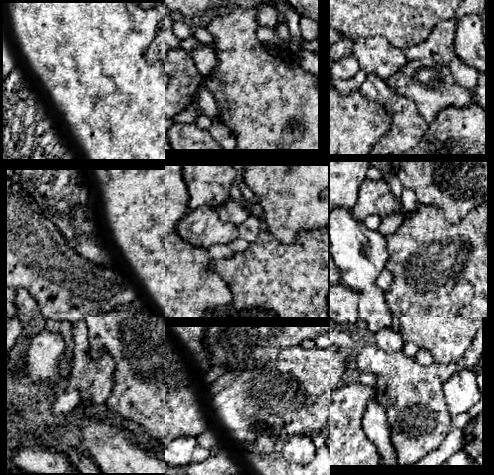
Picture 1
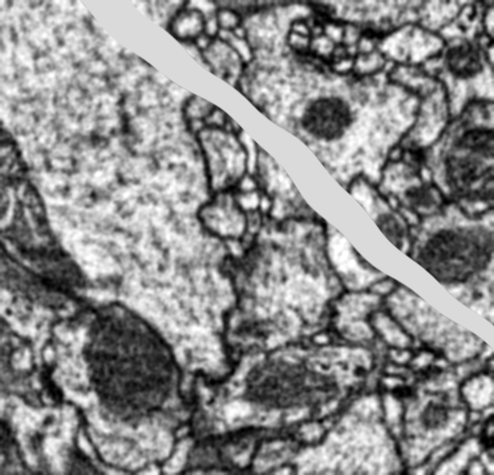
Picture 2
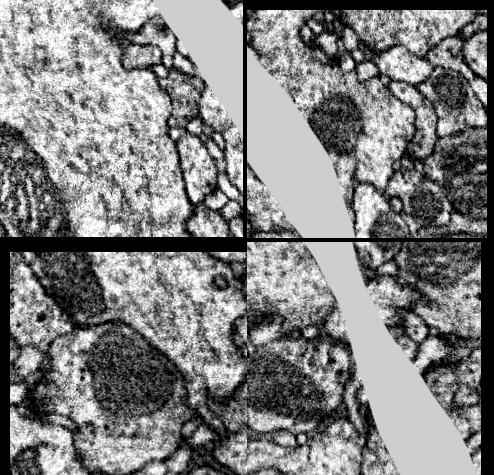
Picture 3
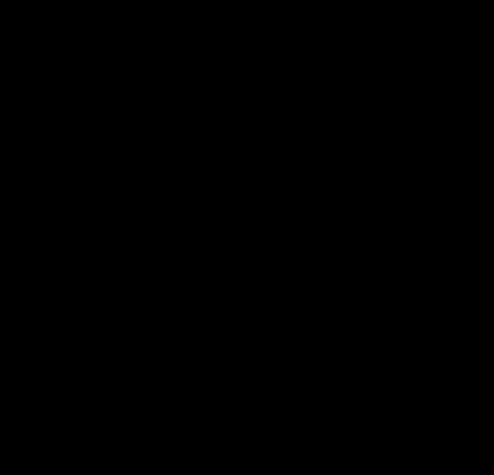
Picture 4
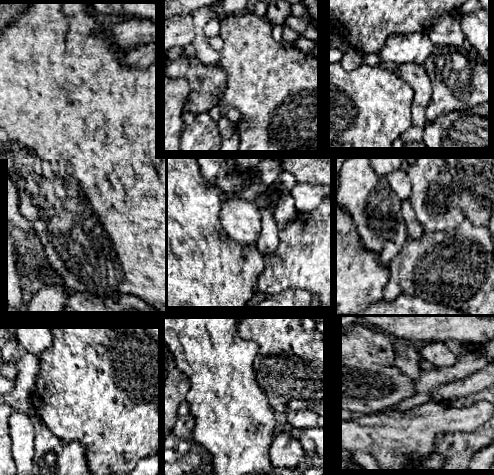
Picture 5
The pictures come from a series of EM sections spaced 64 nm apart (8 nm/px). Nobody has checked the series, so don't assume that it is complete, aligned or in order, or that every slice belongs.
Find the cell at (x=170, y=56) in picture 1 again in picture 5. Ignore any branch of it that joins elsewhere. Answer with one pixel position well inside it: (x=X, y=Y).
(x=209, y=82)

